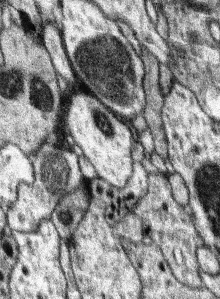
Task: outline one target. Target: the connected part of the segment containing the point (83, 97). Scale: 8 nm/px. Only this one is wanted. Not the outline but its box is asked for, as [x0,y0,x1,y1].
[65,89,133,187]

